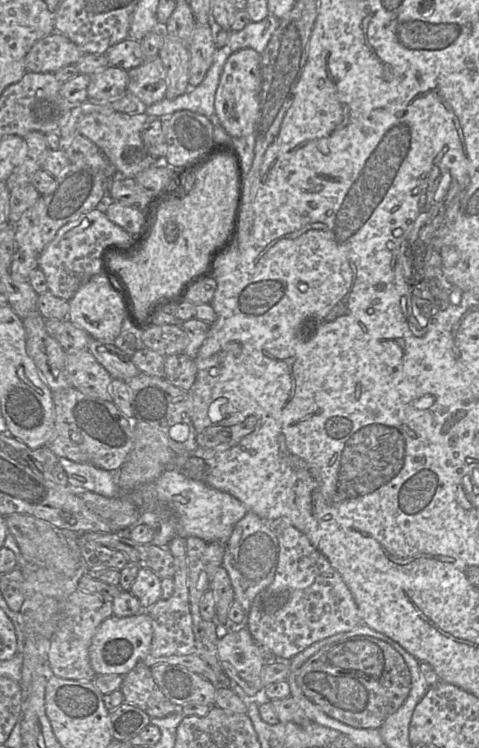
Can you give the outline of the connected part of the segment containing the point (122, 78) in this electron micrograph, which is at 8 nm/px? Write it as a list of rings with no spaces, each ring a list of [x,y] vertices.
[[[107,66],[90,75],[87,97],[91,101],[107,101],[127,92],[128,71]]]

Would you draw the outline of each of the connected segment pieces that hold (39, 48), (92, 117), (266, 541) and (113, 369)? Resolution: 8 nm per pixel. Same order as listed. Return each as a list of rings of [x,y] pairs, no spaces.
[[[54,31],[38,40],[25,58],[28,72],[55,73],[63,67],[76,65],[83,53],[69,38]]]
[[[91,113],[79,122],[78,133],[100,149],[114,168],[114,175],[134,179],[142,171],[157,165],[157,159],[149,155],[142,141],[143,129],[150,121],[157,119],[157,116],[144,113]]]
[[[247,512],[239,520],[225,544],[221,567],[226,571],[234,592],[233,602],[238,602],[247,614],[254,598],[273,581],[278,566],[279,545],[269,522],[254,512]]]
[[[90,337],[87,349],[112,379],[130,380],[140,373],[131,360],[132,355],[126,354],[113,344],[106,344]]]

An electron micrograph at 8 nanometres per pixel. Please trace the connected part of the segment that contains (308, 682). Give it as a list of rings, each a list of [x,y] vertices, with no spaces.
[[[358,635],[322,647],[295,672],[303,694],[329,717],[354,728],[379,729],[406,701],[412,679],[403,657],[387,642]]]

